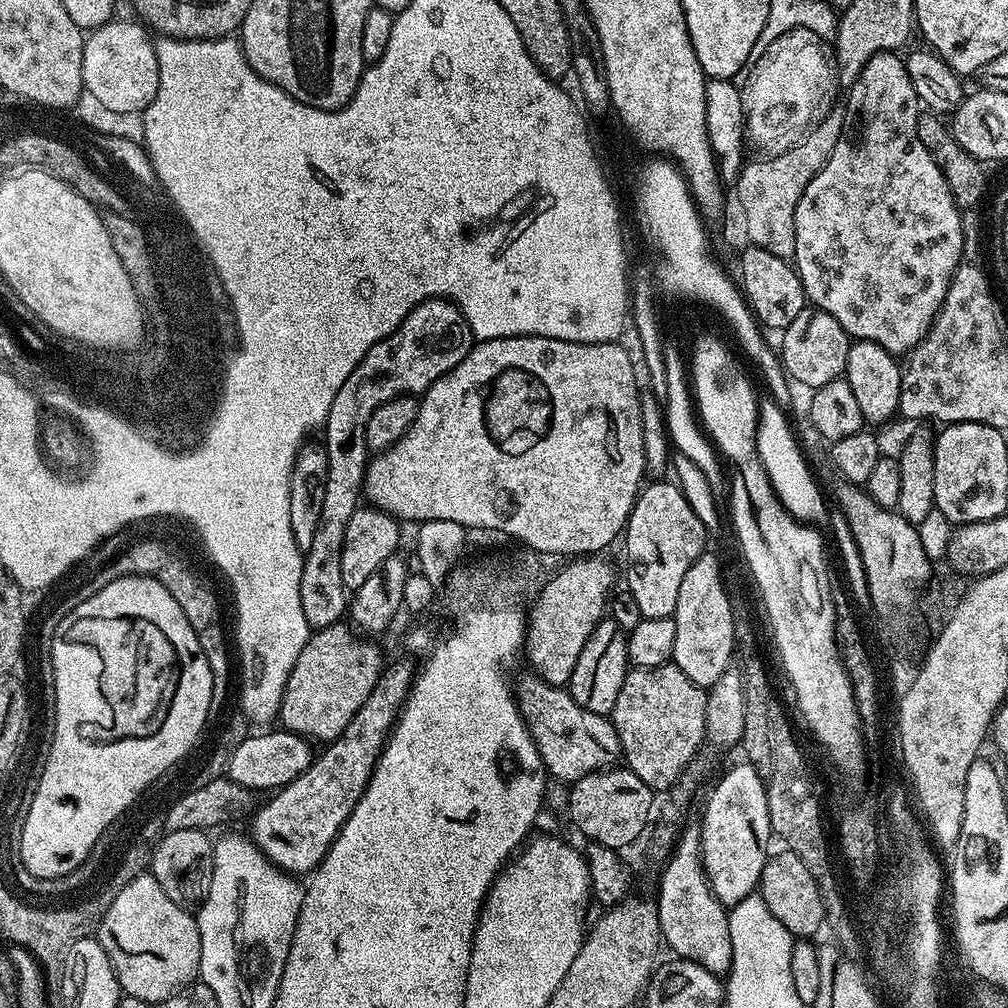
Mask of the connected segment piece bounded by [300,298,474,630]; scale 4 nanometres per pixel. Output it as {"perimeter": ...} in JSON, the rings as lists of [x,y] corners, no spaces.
{"perimeter":[[[443,298],[422,302],[408,315],[396,331],[390,333],[382,342],[378,342],[354,366],[354,374],[342,382],[342,390],[334,397],[330,406],[328,419],[322,425],[324,441],[322,447],[328,458],[328,473],[326,474],[326,498],[322,502],[322,518],[318,518],[318,530],[314,534],[314,542],[310,544],[310,550],[303,555],[304,569],[302,570],[302,582],[300,593],[302,594],[302,612],[306,614],[306,622],[309,629],[319,630],[331,624],[341,623],[342,617],[347,613],[350,603],[349,589],[342,582],[342,542],[346,538],[346,526],[357,508],[362,504],[364,490],[364,473],[370,459],[370,449],[364,441],[364,427],[366,422],[374,414],[376,408],[398,399],[400,396],[419,397],[430,385],[438,382],[466,354],[471,350],[474,337],[466,318],[460,313],[460,307],[452,301]]]}

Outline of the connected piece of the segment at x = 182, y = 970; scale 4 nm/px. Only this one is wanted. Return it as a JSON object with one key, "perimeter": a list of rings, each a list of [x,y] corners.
{"perimeter":[[[141,874],[122,887],[121,892],[94,935],[99,940],[125,996],[142,998],[149,1006],[159,1006],[175,992],[197,983],[200,975],[202,942],[196,916],[185,905],[174,902],[150,874]]]}

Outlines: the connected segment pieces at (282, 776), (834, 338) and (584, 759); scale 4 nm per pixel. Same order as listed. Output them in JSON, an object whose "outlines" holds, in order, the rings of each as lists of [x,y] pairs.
{"outlines":[[[[260,730],[257,731],[260,732],[258,734],[256,732],[247,736],[245,741],[233,750],[227,762],[227,779],[253,790],[259,790],[259,788],[279,790],[285,788],[290,782],[294,782],[294,778],[301,776],[312,765],[313,745],[305,737],[287,730],[268,731],[272,730]]],[[[815,306],[804,307],[802,314],[798,314],[790,326],[783,328],[781,336],[784,337],[778,345],[778,355],[789,381],[796,383],[797,380],[807,390],[815,390],[844,376],[850,337],[842,326],[838,326],[837,320],[826,314],[826,310]]],[[[532,680],[530,694],[519,693],[517,704],[551,777],[573,784],[588,773],[613,767],[621,759],[620,739],[607,717],[578,706],[571,693],[559,685]]]]}

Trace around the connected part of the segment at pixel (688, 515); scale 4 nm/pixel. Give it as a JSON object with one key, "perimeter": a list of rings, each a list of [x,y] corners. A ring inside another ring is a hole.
{"perimeter":[[[675,483],[650,484],[641,487],[628,526],[622,533],[622,545],[628,555],[626,591],[634,594],[634,602],[638,602],[638,610],[642,610],[644,618],[675,617],[680,606],[678,590],[682,578],[705,552],[706,531]]]}

